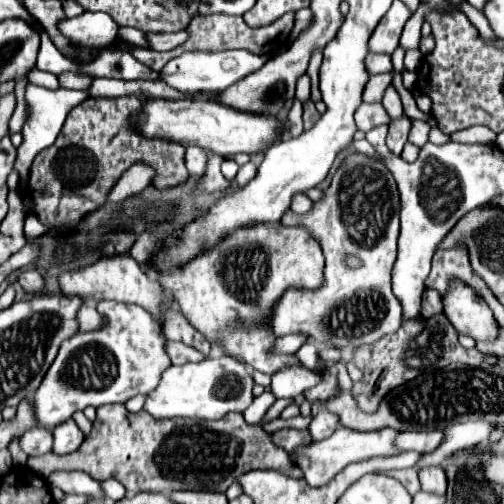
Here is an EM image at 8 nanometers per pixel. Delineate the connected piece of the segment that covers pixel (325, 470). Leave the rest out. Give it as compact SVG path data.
M338 427L328 439L314 441L308 447L300 447L300 451L296 453L296 461L300 463L300 469L304 471L304 479L312 487L320 487L320 485L326 485L348 463L364 461L376 455L398 455L400 453L396 447L398 433L400 431L392 427L384 427L380 431L352 431L348 427Z

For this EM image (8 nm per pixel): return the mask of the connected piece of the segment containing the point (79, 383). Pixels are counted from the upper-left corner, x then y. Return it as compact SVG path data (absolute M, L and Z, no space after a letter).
M100 301L96 309L106 319L104 327L76 333L72 339L66 339L34 395L32 405L38 423L48 429L70 419L74 411L82 411L88 405L126 403L136 395L154 391L160 375L170 367L162 327L140 305Z

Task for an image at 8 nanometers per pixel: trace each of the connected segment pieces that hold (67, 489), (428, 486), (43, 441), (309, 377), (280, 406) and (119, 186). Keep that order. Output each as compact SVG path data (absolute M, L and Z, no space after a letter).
M54 471L46 481L48 481L52 487L62 489L64 493L88 495L90 499L102 497L100 483L98 483L96 479L92 479L92 477L90 477L88 473L84 473L84 471Z
M440 465L420 469L420 483L422 483L422 491L428 491L434 495L446 493L446 475Z
M34 427L30 431L26 431L20 439L20 447L24 449L26 455L44 455L52 449L52 431L44 429L44 427Z
M288 365L272 375L272 385L270 391L276 397L296 397L308 391L310 387L318 385L322 381L320 373L314 373L310 369L298 367L298 365Z
M278 399L278 401L270 407L270 411L266 413L264 423L266 423L266 421L272 421L272 419L276 419L276 417L280 417L280 413L282 413L282 411L292 403L292 401L294 401L294 399Z
M136 163L132 165L122 179L116 183L116 187L110 191L108 195L108 203L122 203L124 199L128 199L130 195L140 193L142 189L146 189L150 185L154 177L154 169L144 165L144 163Z

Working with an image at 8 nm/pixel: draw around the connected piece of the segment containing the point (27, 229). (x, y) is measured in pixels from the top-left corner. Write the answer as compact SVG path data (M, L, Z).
M28 215L26 221L24 221L24 233L30 235L30 237L36 237L36 235L46 233L46 227L40 225L40 221L34 215Z

